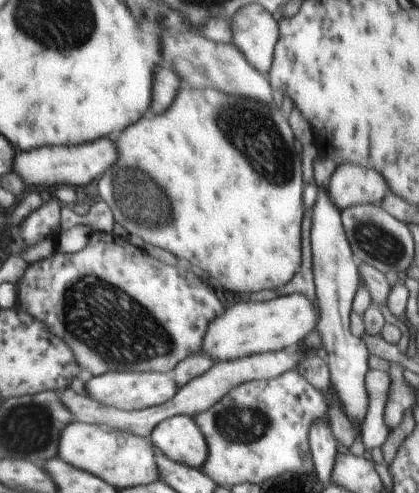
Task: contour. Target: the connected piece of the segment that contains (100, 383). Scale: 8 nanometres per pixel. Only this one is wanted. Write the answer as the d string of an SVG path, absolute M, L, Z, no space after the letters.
M113 370L103 375L93 376L84 383L87 397L104 406L111 406L126 412L142 410L165 403L179 389L174 382L172 372L123 372Z

